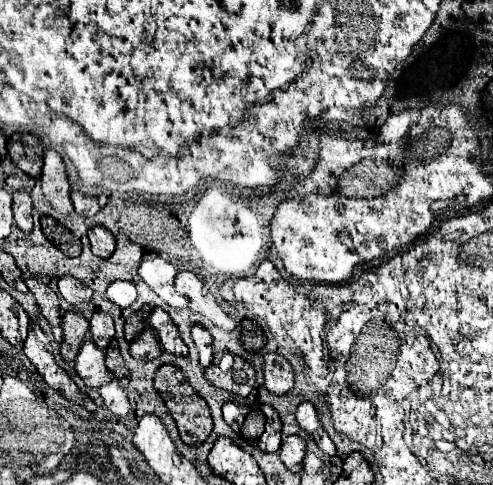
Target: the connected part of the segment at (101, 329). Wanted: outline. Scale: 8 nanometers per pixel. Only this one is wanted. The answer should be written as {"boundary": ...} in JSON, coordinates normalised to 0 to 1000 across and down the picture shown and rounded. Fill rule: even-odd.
{"boundary":[[[207,643],[191,647],[183,656],[183,697],[203,722],[215,722],[223,701],[231,697],[231,660],[227,660],[227,652],[207,647]]]}

